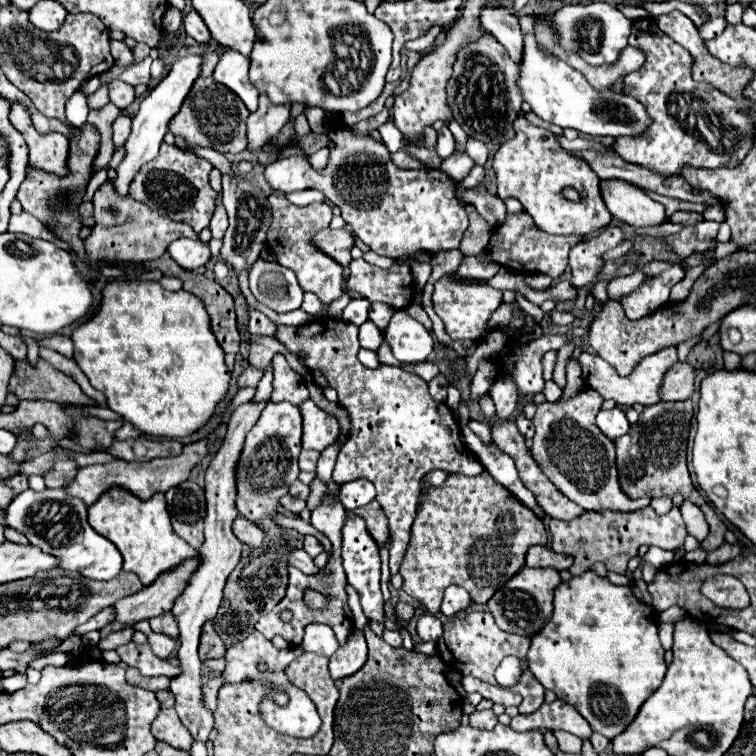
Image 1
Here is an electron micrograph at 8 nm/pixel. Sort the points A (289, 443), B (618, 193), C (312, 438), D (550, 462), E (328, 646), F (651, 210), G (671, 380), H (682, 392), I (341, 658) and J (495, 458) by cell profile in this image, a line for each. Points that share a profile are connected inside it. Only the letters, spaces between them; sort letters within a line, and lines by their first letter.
A
B F
C
D
E
G H
I
J

